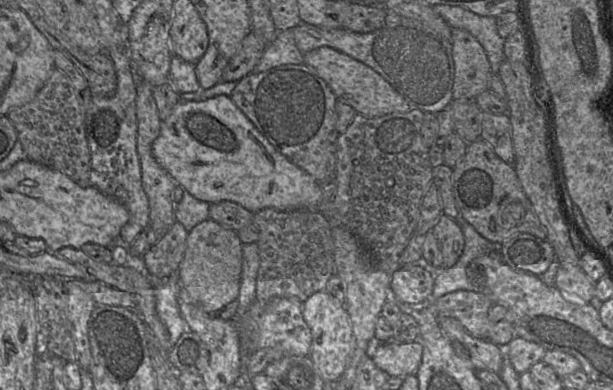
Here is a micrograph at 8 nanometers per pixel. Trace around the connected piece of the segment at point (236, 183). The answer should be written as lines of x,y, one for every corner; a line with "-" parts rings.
221,95
204,101
180,102
171,114
162,120
160,133
152,145
152,153
178,186
210,205
231,201
256,213
263,208
279,211
296,208
316,209
322,198
319,182
279,153
235,105
230,96

